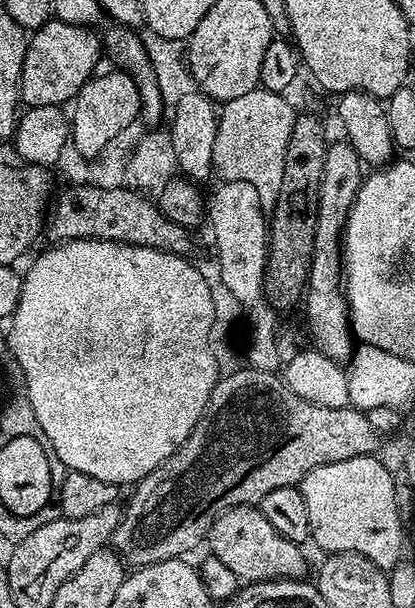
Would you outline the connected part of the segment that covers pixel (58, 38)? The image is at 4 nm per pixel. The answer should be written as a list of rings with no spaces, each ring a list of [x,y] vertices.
[[[52,20],[30,35],[19,81],[19,96],[24,107],[45,105],[62,107],[74,99],[78,90],[93,77],[97,70],[95,65],[99,62],[99,50],[101,54],[101,38],[94,32],[94,29],[86,25]]]

